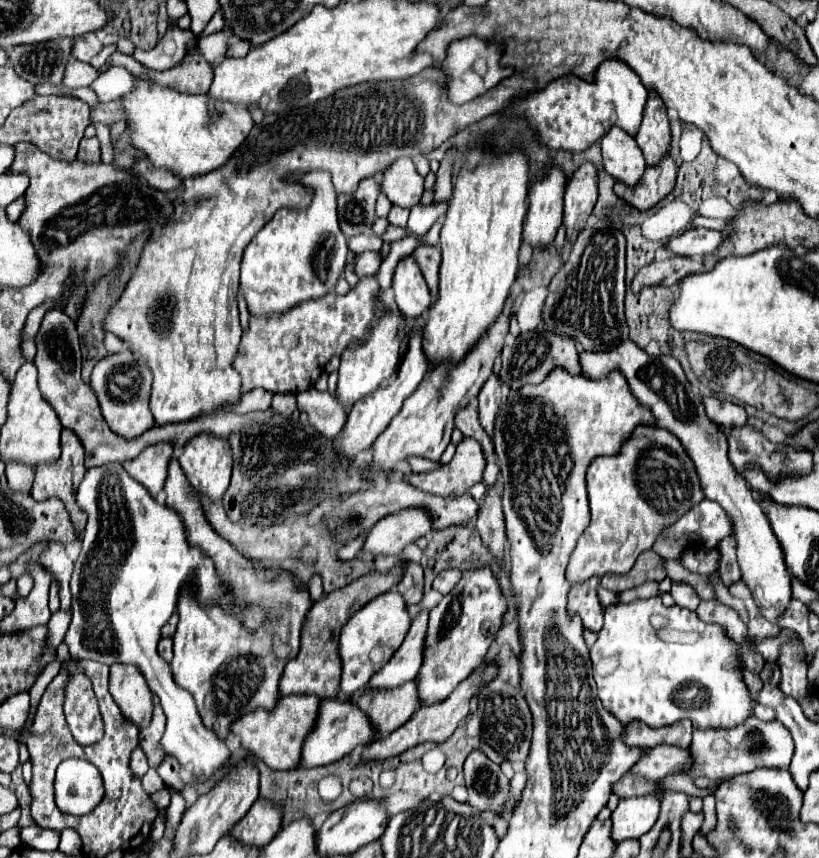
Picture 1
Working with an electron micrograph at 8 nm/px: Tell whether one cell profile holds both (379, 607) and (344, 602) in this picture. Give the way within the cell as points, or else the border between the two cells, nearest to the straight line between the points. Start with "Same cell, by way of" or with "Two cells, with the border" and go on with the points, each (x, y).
Two cells, with the border (339, 642), (341, 629), (343, 629), (344, 624), (354, 612), (360, 610), (362, 606), (368, 604), (376, 596), (381, 596), (384, 592), (394, 588)

